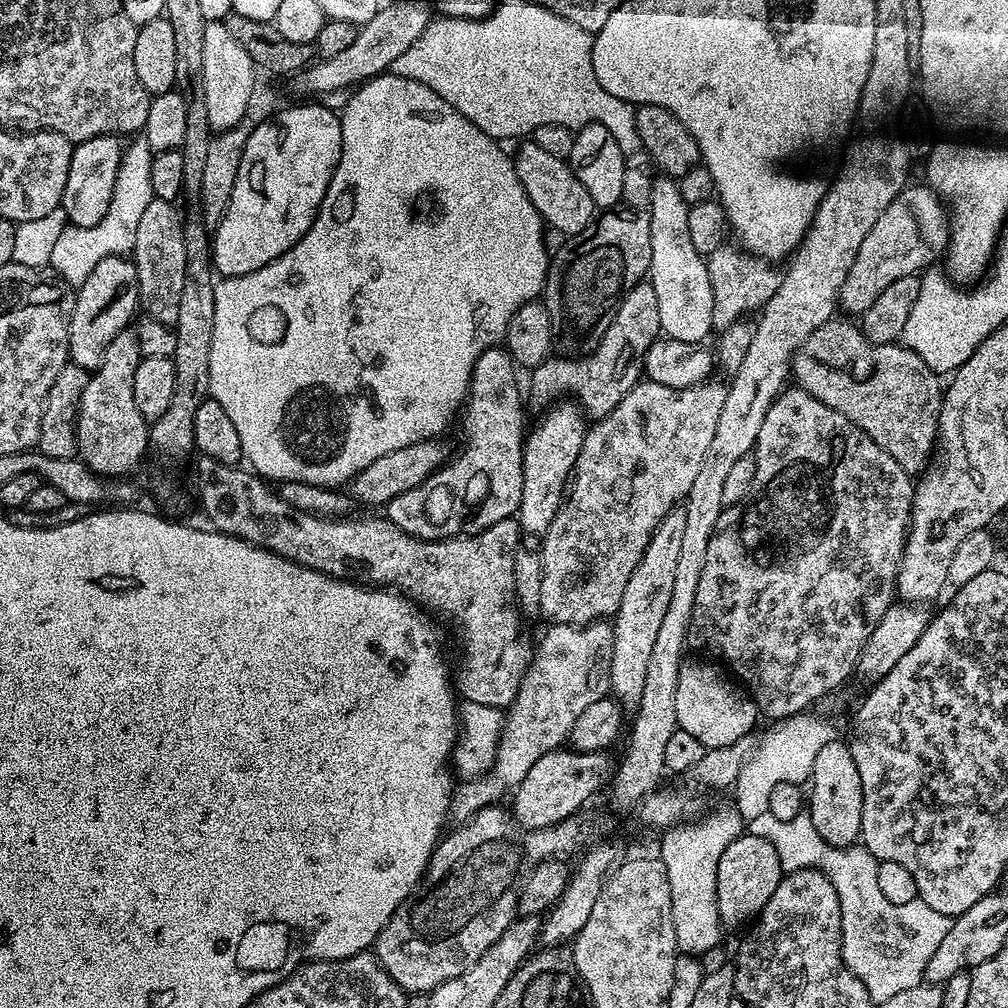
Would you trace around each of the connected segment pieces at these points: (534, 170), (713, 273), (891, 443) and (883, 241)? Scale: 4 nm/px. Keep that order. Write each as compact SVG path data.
M524 142L517 152L514 152L514 163L518 182L522 182L522 190L526 190L526 198L538 210L541 220L549 229L561 232L561 237L567 238L586 230L586 226L597 215L596 203L586 194L586 186L578 182L572 173L572 167L567 160L554 158L554 154L542 150L542 146Z
M725 242L718 250L706 257L708 273L710 274L710 290L714 294L714 312L712 327L716 330L729 328L731 324L743 321L747 312L755 313L763 308L765 302L774 298L774 290L780 285L781 269L775 268L775 263L751 252L744 251L735 243Z
M840 319L827 320L821 328L814 330L814 334L810 334L810 338L806 338L806 342L802 342L802 346L793 354L790 376L794 381L795 387L806 390L806 394L810 394L814 398L818 398L818 402L830 406L830 410L838 410L838 414L850 418L850 422L854 422L854 426L858 426L870 439L878 442L878 446L882 446L882 450L886 450L886 454L890 454L890 458L894 458L894 462L898 462L898 466L902 466L902 470L906 470L910 474L923 473L924 469L928 467L934 455L934 449L938 444L940 401L942 399L941 377L932 372L930 366L926 366L926 362L922 362L922 358L918 358L918 354L914 354L914 350L904 347L903 343L871 344L853 321L851 324L848 320Z
M923 183L914 184L905 186L898 198L882 210L870 234L866 234L862 246L858 246L858 258L854 258L854 266L850 266L846 282L842 282L838 304L843 311L845 308L848 312L862 314L870 310L886 286L898 282L898 278L923 273L923 268L930 267L939 256L941 259L945 255L950 239L947 207L931 188Z

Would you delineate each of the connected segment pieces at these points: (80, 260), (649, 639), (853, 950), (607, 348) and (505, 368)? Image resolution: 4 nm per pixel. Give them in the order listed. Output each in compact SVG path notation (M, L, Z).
M142 134L133 140L136 141L124 148L124 157L118 166L118 178L114 182L114 194L110 198L110 206L102 222L89 228L67 226L54 245L50 268L67 284L78 286L86 282L86 278L90 278L90 270L94 270L98 262L111 256L123 256L132 251L134 238L138 234L138 222L142 218L142 213L146 211L146 206L150 206L154 198L150 186L150 166L154 155L152 147Z
M683 507L672 509L660 525L654 530L626 590L622 590L622 602L618 606L612 633L614 646L610 660L610 692L625 709L635 709L642 698L642 685L646 682L646 666L650 663L650 653L654 650L654 641L658 638L658 629L666 615L666 606L670 606L670 594L674 590L674 565L678 563L678 553L682 546L682 533L686 527L686 514Z
M767 812L759 817L747 821L746 830L754 837L766 838L778 855L781 871L785 873L797 872L800 869L816 868L826 874L838 894L839 909L842 912L842 954L846 966L866 986L866 994L870 994L873 1005L882 1006L886 998L891 998L901 990L910 990L918 987L924 980L926 962L930 962L934 950L946 938L946 930L950 917L938 914L938 910L926 906L926 902L914 899L910 902L892 903L883 897L879 889L878 870L879 861L863 846L855 844L848 848L838 848L828 844L818 834L814 827L811 813L803 812L790 818L789 821L779 821Z
M641 282L624 293L622 302L602 338L587 354L575 358L567 354L553 354L531 369L526 384L526 396L539 410L544 410L561 398L571 398L589 417L610 414L635 384L639 384L644 370L644 355L661 335L658 318L658 298L651 282Z
M500 346L486 350L474 362L468 394L462 405L464 436L468 441L465 442L464 449L457 456L455 453L443 468L427 476L418 486L406 490L406 494L398 494L398 498L389 502L386 506L386 519L394 522L398 530L406 530L406 534L423 540L445 540L451 536L481 532L494 526L494 522L511 520L519 513L526 423L524 424L525 401L522 399L521 385L520 388L516 385L516 372L518 373L517 365Z

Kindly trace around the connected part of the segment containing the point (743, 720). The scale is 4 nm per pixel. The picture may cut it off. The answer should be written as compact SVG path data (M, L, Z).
M696 664L693 668L681 666L678 670L678 690L674 694L674 714L677 725L682 726L683 731L692 732L694 738L702 742L705 750L730 746L734 742L745 739L749 735L748 731L755 726L756 720L758 721L758 713L751 695L743 687L740 688L735 688L712 664Z

